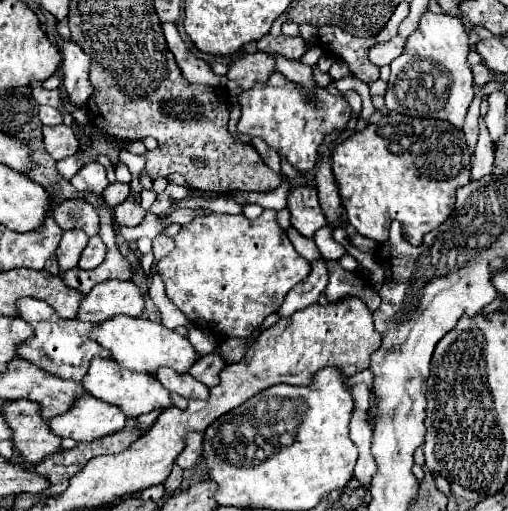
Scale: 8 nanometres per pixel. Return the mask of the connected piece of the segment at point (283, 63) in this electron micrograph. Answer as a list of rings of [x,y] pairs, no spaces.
[[[274,56],[274,62],[276,62],[276,70],[282,72],[288,80],[292,82],[298,82],[302,88],[310,90],[314,86],[314,80],[312,80],[312,70],[310,66],[302,64],[302,62],[290,62],[290,58],[282,58],[282,56]]]

